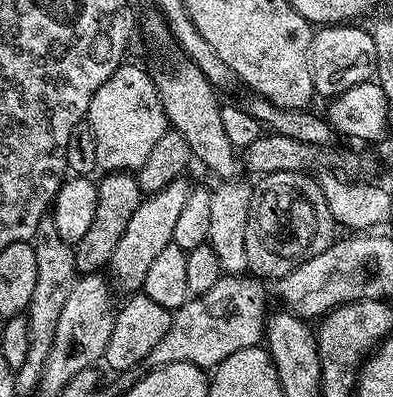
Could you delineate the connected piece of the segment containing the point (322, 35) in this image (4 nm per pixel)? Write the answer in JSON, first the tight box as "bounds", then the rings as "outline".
{"bounds":[309,25,377,97],"outline":[[[321,25],[313,33],[313,52],[309,55],[309,64],[313,74],[313,90],[318,96],[332,97],[341,95],[360,83],[370,82],[377,74],[377,58],[375,57],[375,41],[372,30],[365,31],[361,25]]]}

